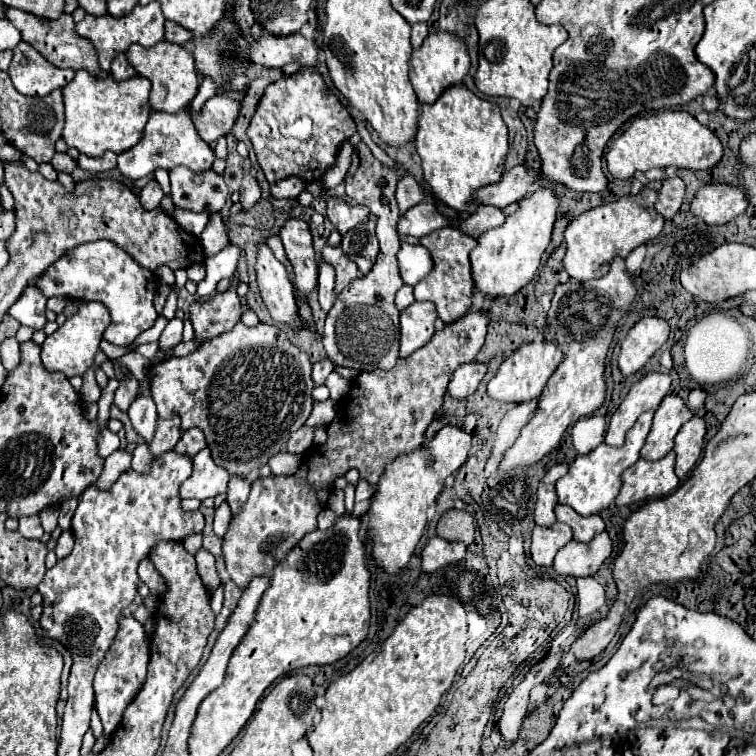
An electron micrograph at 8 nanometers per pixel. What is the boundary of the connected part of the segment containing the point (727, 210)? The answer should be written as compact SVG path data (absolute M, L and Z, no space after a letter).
M709 183L695 193L691 201L691 213L701 217L707 225L725 225L741 215L747 205L749 199L745 187L729 183Z

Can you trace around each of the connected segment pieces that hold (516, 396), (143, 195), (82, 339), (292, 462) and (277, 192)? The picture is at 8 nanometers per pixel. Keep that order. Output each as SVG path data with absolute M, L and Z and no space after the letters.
M551 341L523 343L509 357L503 359L503 363L499 365L495 377L487 383L487 393L493 399L505 401L505 403L523 403L523 401L529 401L529 399L537 399L541 395L543 387L547 385L547 379L559 367L561 357L563 355L561 355L559 347L555 343L551 343Z
M155 179L149 181L149 183L141 189L141 193L139 193L141 205L147 207L149 211L151 211L151 209L157 209L159 203L161 203L161 199L163 199L163 191L161 191L161 187L159 187L159 183L157 183Z
M81 303L79 311L69 317L55 333L47 335L41 345L41 361L49 371L61 371L67 377L83 375L95 359L99 351L99 343L103 339L103 331L109 325L109 311L101 303Z
M285 451L273 455L269 459L269 467L273 475L293 475L297 471L297 465L301 463L301 455L289 455Z
M287 177L283 181L277 181L271 185L271 195L275 199L295 199L299 197L299 193L305 189L305 183L299 179L299 177Z

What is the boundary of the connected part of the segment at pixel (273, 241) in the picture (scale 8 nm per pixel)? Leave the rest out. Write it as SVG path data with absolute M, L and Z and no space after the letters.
M269 235L267 237L267 241L265 241L269 247L271 247L271 251L275 253L275 257L287 267L287 271L291 271L289 269L289 265L287 265L287 259L285 259L285 253L283 253L283 245L281 245L281 239L279 239L279 235Z

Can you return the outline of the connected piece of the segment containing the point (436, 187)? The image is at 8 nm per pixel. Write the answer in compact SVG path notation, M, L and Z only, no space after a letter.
M463 85L449 87L433 105L421 105L419 123L417 123L417 135L415 135L415 149L421 157L423 167L423 181L431 189L431 195L441 201L443 205L459 211L459 213L475 213L481 201L473 199L473 193L479 187L493 185L501 181L503 175L503 163L507 157L507 127L501 119L499 107L491 101L485 101L477 95L473 95Z

